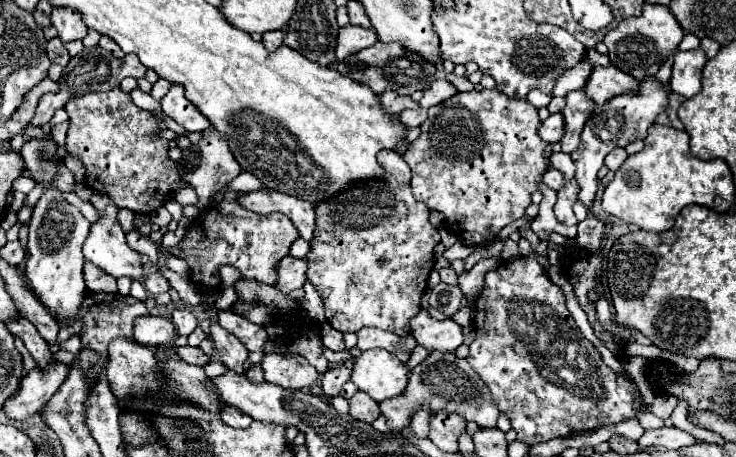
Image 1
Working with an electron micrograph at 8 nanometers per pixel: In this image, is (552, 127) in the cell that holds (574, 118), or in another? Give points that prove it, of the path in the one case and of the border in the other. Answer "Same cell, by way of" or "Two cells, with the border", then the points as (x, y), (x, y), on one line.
Two cells, with the border (560, 142), (563, 139), (563, 136), (565, 135), (566, 128), (565, 119), (563, 118), (562, 113)

